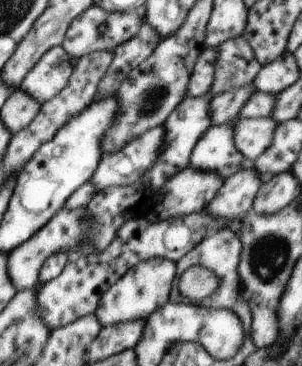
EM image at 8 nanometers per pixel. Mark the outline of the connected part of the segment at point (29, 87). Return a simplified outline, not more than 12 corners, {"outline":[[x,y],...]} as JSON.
{"outline":[[51,48],[22,90],[43,105],[71,82],[78,59]]}

